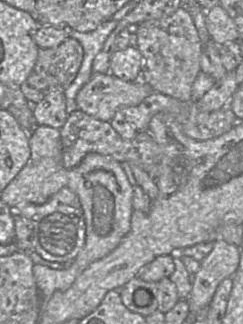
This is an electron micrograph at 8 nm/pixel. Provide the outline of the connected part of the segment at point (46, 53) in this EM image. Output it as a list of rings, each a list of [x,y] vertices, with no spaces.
[[[69,38],[57,47],[39,48],[36,64],[20,86],[31,104],[52,92],[65,92],[76,78],[83,61],[83,47]]]

